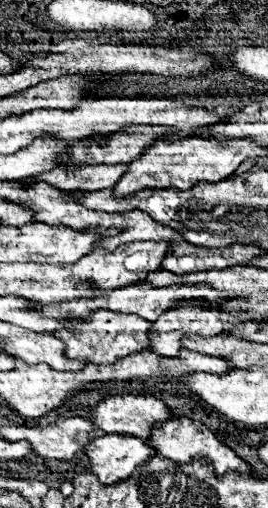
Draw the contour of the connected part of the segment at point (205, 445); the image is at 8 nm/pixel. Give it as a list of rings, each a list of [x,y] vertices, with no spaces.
[[[187,416],[169,418],[169,422],[165,422],[165,426],[159,426],[157,430],[153,430],[153,438],[149,438],[149,446],[153,446],[159,454],[163,454],[165,458],[169,458],[169,460],[173,460],[177,464],[191,462],[193,458],[209,458],[213,462],[213,466],[215,466],[217,476],[223,476],[229,470],[243,472],[243,474],[251,472],[251,466],[245,464],[229,446],[219,442],[205,424],[201,424],[197,420],[191,420]]]

